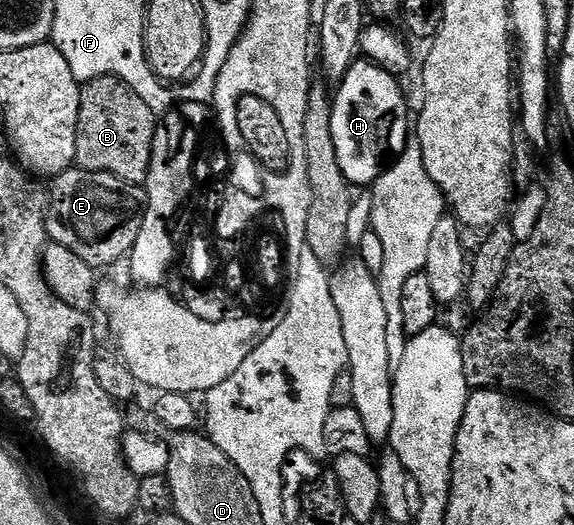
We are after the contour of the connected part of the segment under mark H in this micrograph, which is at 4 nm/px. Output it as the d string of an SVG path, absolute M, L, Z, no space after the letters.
M357 60L343 81L338 83L331 107L333 145L337 147L337 164L352 187L370 187L383 173L393 156L403 153L409 144L407 102L403 99L400 79L368 60Z

